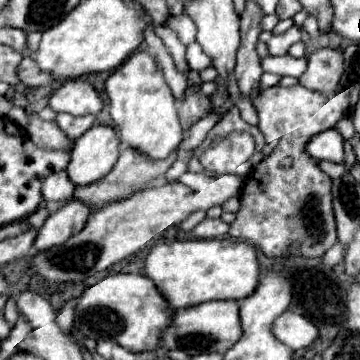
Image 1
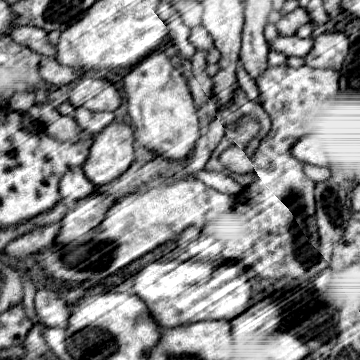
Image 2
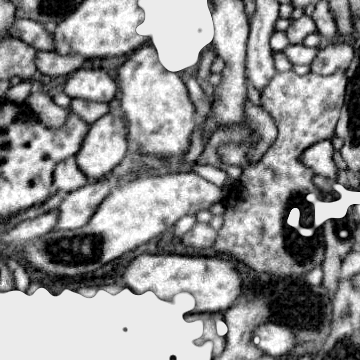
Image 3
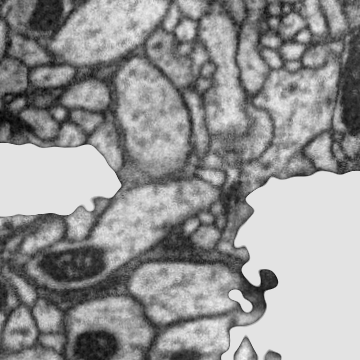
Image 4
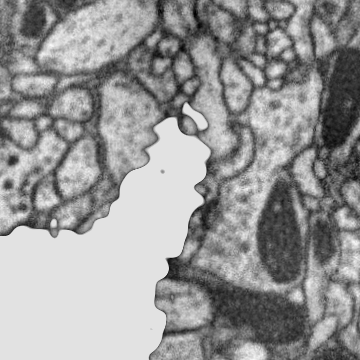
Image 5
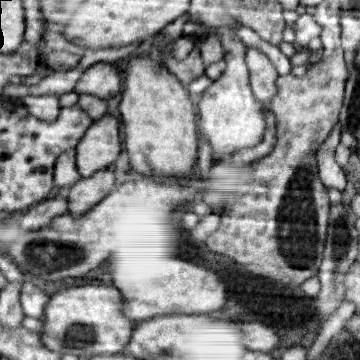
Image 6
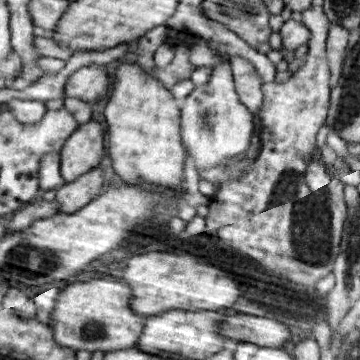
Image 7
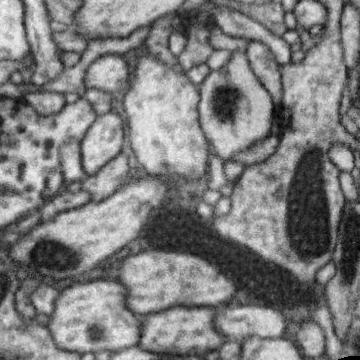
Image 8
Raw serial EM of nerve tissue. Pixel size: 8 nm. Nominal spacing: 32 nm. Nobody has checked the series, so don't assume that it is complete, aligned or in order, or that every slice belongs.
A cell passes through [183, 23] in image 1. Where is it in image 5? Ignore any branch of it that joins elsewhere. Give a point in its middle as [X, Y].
[169, 46]

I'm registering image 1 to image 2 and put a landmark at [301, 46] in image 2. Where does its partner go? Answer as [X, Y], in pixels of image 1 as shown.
[295, 65]

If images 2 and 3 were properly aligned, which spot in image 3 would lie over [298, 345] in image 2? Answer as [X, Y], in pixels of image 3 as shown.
[292, 337]

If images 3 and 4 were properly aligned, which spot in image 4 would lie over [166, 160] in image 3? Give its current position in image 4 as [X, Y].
[165, 166]

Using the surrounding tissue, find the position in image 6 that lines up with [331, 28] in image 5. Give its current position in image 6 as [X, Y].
[358, 17]

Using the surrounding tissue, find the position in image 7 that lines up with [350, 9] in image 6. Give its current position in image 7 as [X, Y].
[335, 14]

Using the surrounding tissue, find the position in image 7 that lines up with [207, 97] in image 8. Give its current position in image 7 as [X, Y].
[188, 113]

